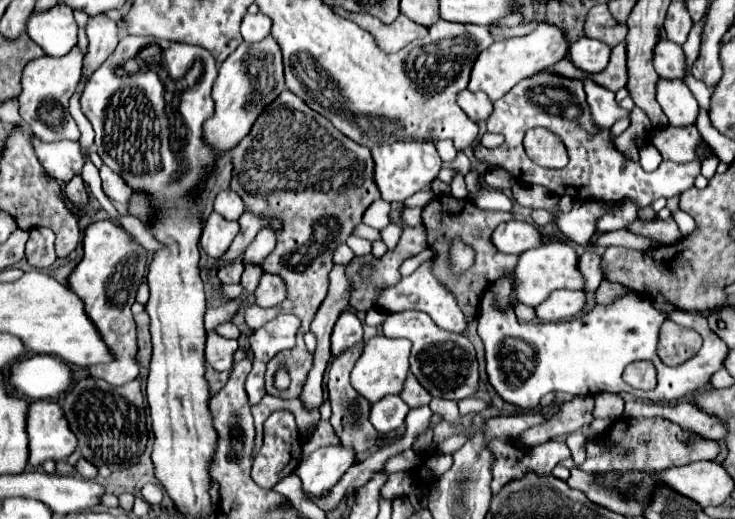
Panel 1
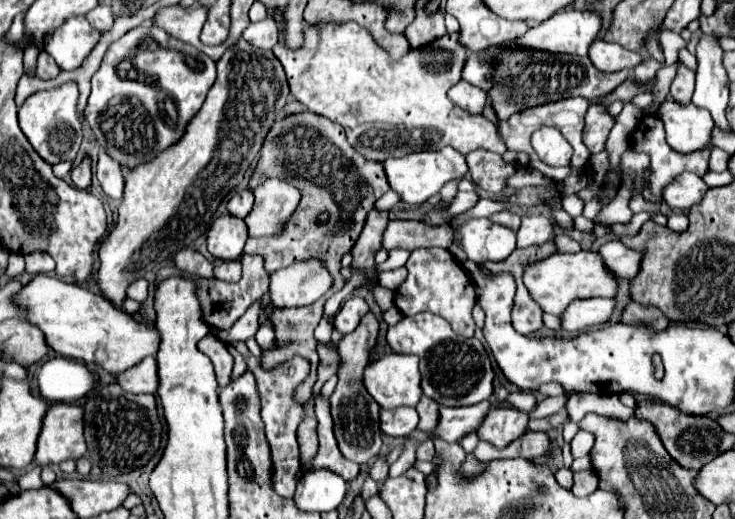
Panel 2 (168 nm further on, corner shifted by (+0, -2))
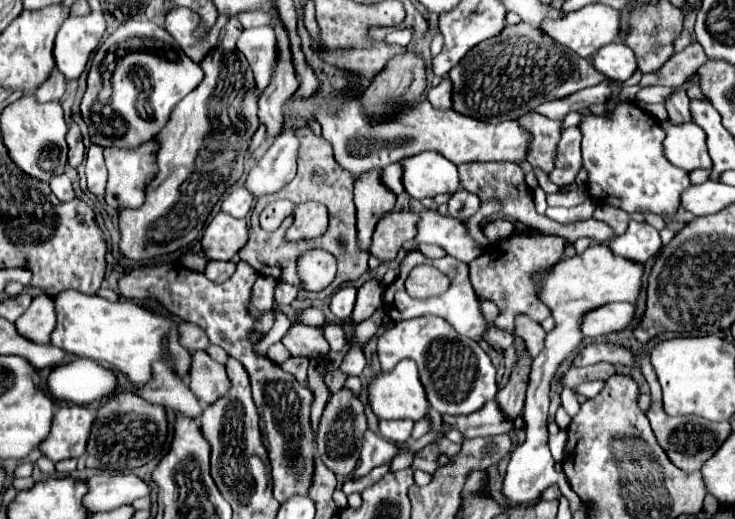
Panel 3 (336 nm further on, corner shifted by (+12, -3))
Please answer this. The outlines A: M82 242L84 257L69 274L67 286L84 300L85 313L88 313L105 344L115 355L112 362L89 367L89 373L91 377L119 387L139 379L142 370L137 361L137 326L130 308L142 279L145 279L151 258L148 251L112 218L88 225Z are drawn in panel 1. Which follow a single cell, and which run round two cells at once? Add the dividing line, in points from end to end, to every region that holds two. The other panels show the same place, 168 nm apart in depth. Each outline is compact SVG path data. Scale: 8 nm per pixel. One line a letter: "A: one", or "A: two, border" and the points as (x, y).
A: one

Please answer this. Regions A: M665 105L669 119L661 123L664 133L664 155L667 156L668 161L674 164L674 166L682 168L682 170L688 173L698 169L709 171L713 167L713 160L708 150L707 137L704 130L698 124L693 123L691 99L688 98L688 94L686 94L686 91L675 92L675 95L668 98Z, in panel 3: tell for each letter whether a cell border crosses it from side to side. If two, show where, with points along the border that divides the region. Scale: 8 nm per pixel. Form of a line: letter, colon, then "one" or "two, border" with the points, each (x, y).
A: two, border (669, 118), (672, 123), (676, 124), (692, 123)

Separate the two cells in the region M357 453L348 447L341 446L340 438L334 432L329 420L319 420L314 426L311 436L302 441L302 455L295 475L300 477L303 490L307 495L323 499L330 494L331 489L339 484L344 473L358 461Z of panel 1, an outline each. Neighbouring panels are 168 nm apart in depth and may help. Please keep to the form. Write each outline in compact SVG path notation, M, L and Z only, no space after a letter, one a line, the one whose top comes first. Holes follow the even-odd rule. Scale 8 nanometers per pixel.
M319 420L314 426L311 436L302 441L301 458L306 459L317 449L329 446L341 446L340 438L334 432L329 420Z
M344 446L321 447L306 459L301 458L295 475L300 477L307 495L323 499L339 484L344 473L358 461L357 453Z

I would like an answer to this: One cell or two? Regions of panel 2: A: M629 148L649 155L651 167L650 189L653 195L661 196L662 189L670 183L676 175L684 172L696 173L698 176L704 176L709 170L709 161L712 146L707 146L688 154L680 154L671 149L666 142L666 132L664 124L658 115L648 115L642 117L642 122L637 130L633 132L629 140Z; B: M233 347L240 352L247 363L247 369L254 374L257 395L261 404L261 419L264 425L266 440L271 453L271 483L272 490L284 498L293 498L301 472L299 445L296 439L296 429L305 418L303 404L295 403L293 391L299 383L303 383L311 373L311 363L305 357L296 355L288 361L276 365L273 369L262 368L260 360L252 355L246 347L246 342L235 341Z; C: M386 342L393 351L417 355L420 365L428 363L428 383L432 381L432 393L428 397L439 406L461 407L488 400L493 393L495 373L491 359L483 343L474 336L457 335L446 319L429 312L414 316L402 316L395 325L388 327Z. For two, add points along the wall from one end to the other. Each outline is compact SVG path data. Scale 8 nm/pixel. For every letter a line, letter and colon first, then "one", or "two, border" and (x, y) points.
A: one
B: one
C: one

